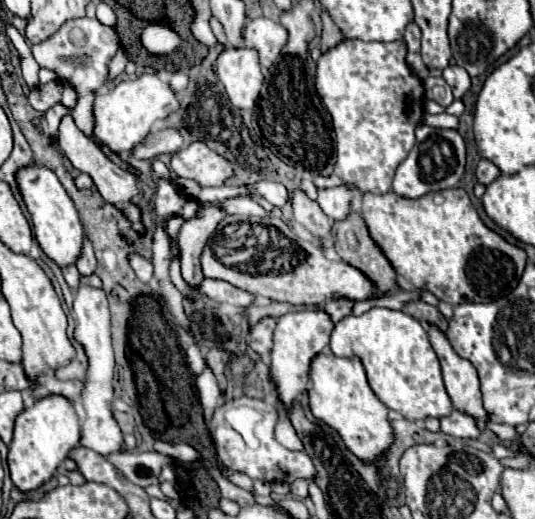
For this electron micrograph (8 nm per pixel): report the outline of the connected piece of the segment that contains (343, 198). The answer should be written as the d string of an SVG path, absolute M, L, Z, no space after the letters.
M328 187L318 191L318 205L330 219L340 219L348 215L352 191L348 187Z

